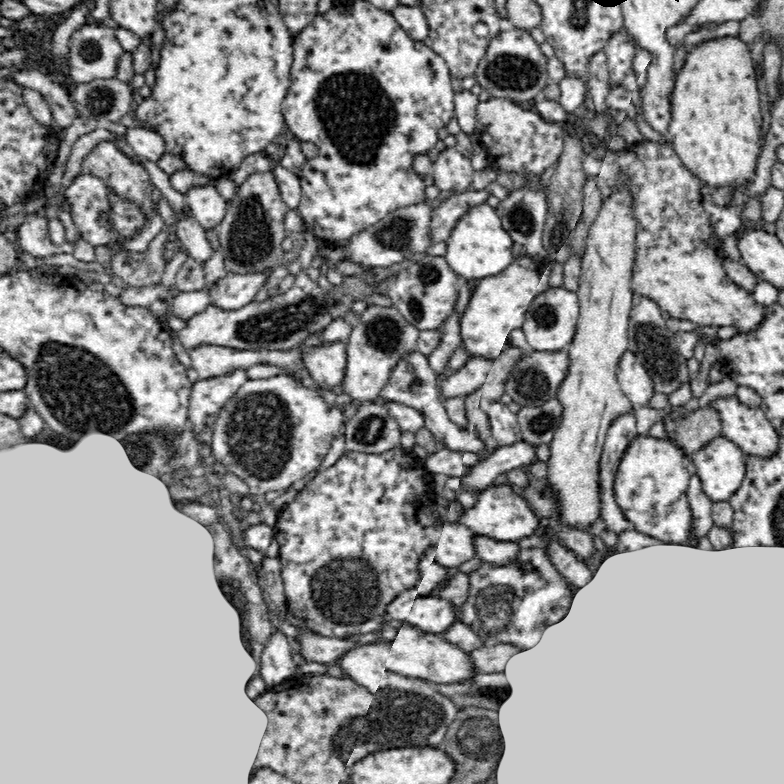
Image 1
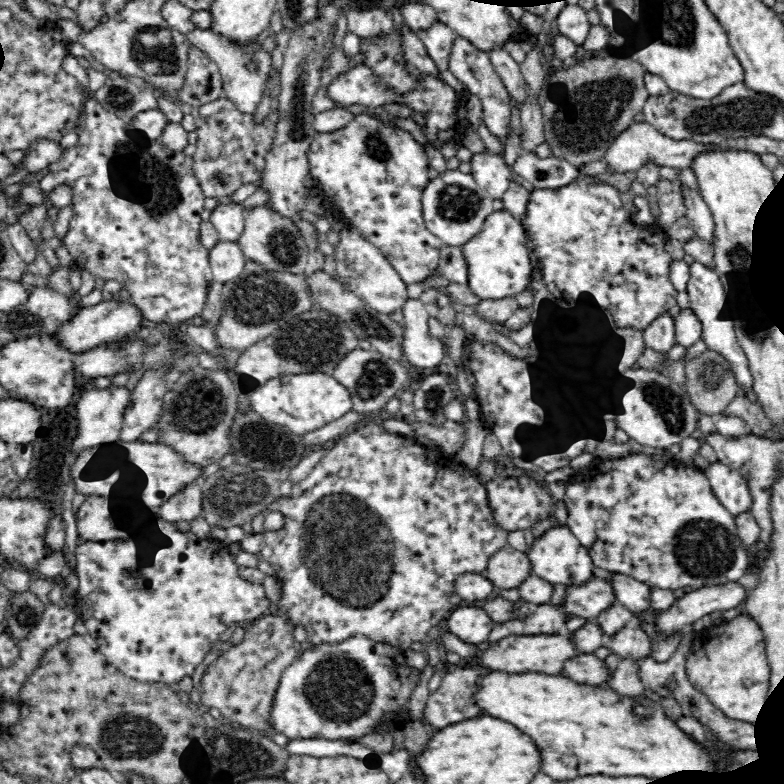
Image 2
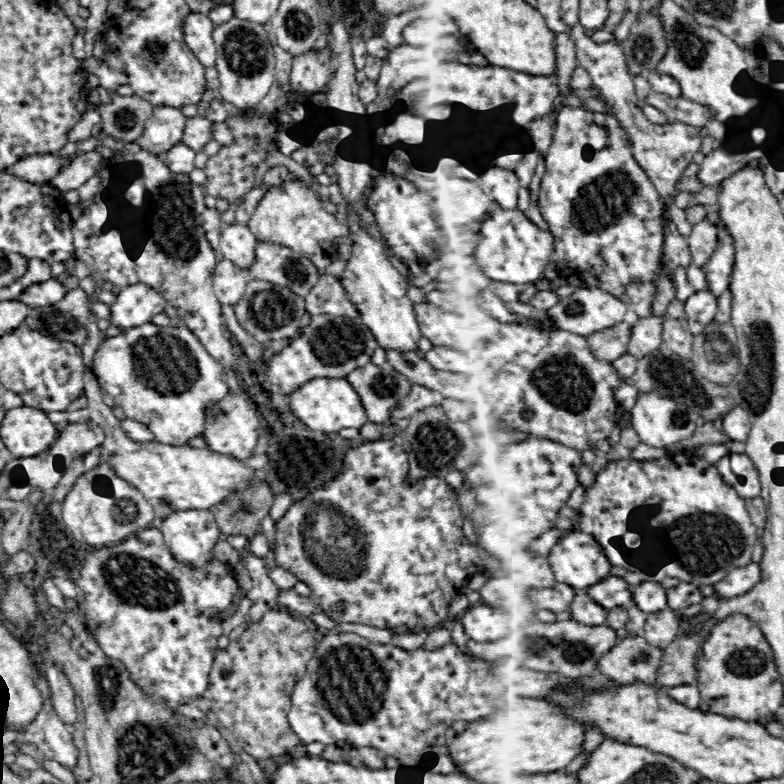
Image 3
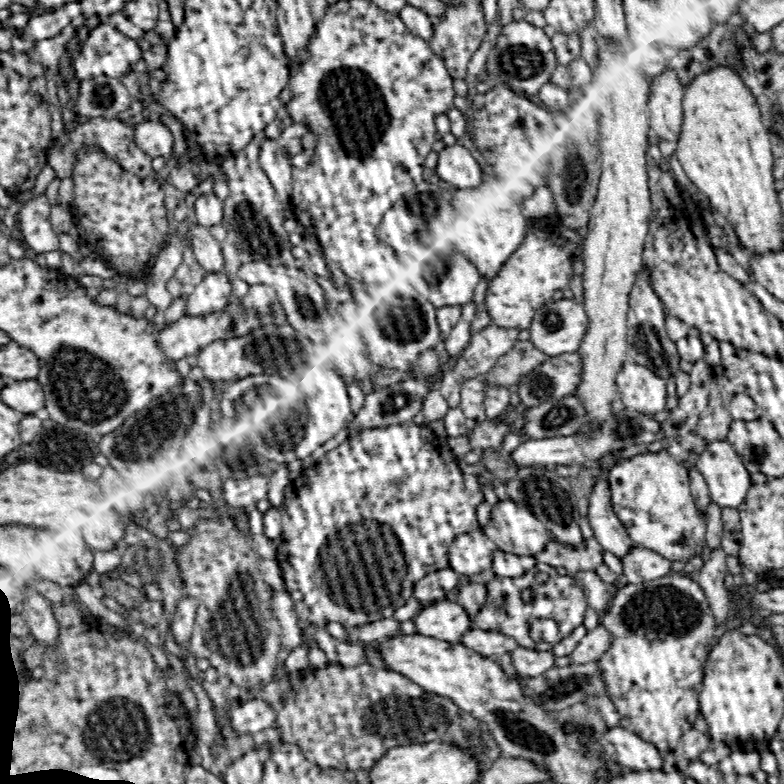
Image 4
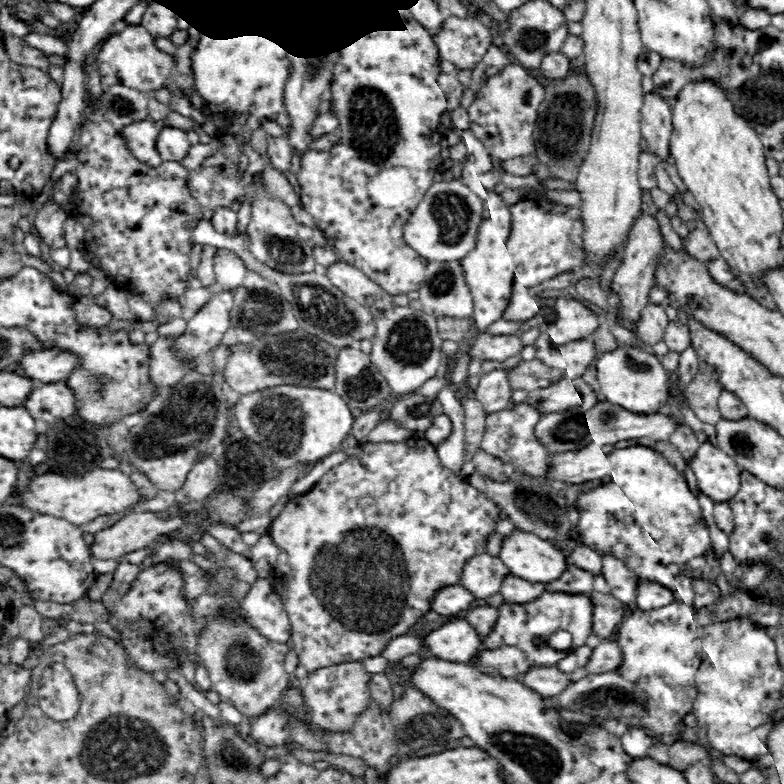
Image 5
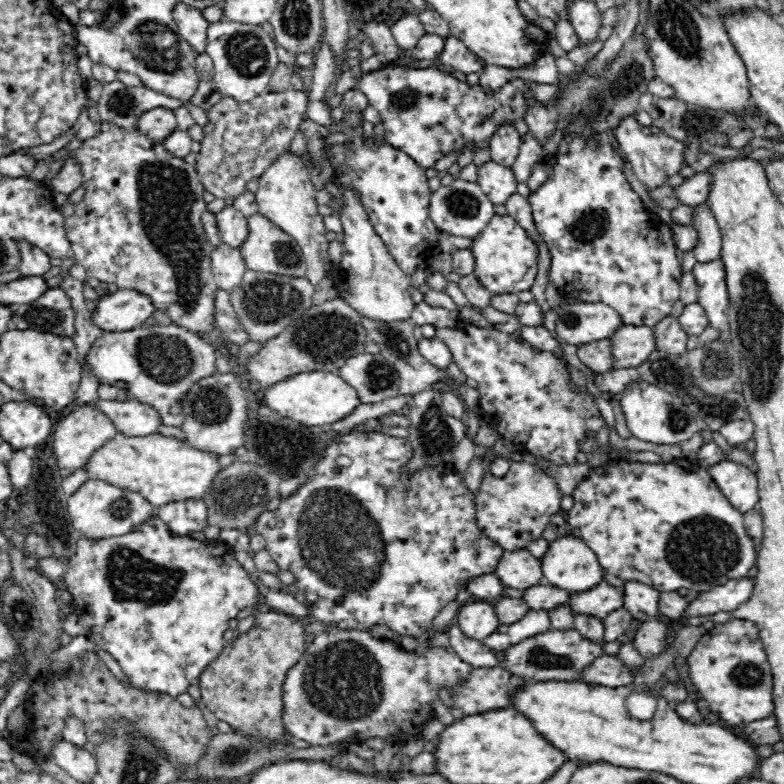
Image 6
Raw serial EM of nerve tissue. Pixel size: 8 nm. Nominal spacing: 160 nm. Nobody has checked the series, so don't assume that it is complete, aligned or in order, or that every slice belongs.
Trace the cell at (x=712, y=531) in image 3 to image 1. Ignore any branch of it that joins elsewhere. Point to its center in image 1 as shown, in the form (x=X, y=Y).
(x=651, y=485)

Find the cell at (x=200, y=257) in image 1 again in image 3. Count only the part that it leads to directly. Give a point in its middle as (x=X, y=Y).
(x=228, y=280)

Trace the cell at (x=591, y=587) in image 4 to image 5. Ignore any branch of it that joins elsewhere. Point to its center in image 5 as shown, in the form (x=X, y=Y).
(x=608, y=614)

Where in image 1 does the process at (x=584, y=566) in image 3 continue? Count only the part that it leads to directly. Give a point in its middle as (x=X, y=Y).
(x=499, y=513)

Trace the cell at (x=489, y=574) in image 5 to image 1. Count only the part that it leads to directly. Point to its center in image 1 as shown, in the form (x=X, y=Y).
(x=453, y=544)

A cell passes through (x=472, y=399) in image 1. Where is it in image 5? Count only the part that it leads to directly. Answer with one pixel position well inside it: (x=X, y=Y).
(x=534, y=375)

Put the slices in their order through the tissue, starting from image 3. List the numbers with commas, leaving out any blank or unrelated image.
3, 6, 2, 5, 4, 1

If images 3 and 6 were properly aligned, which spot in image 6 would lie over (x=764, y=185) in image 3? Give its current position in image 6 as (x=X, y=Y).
(x=765, y=192)

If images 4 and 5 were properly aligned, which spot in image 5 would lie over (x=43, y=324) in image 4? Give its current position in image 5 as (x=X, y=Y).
(x=56, y=331)

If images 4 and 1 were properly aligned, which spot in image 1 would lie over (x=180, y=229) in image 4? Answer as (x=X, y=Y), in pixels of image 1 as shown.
(x=182, y=236)

